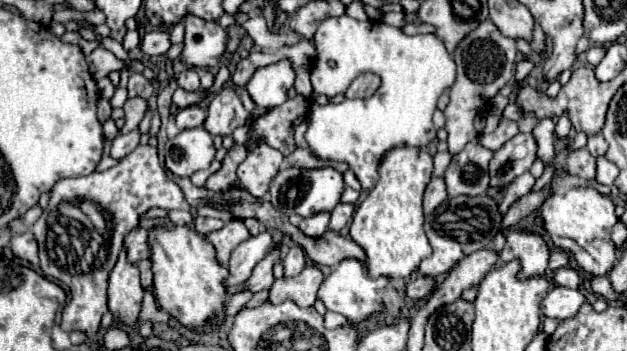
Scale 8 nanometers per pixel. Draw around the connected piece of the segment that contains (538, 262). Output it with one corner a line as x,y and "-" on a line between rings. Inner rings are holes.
516,228
508,234
506,246
502,248
500,258
504,262
518,258
522,264
518,278
530,278
530,276
544,274
544,270
548,268
548,252
550,250
538,232
528,232
524,228

